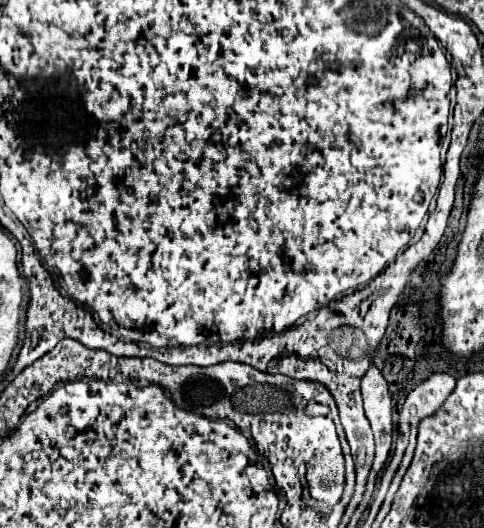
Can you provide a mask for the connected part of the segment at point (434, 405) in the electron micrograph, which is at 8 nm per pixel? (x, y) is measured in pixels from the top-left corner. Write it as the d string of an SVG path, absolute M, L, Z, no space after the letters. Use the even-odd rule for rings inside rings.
M432 373L426 381L422 381L418 387L414 387L400 411L400 419L408 423L408 431L400 429L404 433L402 439L408 439L412 431L416 431L418 421L436 413L446 397L452 393L456 386L456 379L450 373Z

